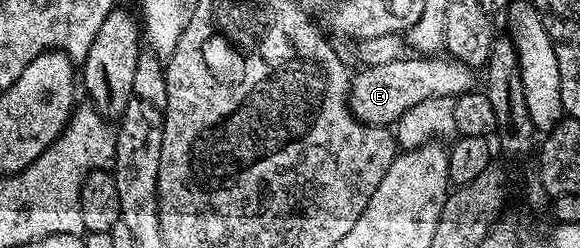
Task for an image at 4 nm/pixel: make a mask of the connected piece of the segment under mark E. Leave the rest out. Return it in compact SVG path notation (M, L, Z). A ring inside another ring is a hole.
M404 55L398 61L381 67L366 66L363 73L351 77L349 104L354 117L365 125L390 126L399 116L417 103L425 103L431 97L451 97L470 93L476 88L473 69L447 55Z

